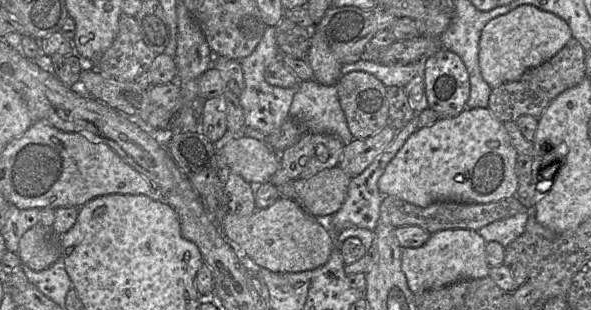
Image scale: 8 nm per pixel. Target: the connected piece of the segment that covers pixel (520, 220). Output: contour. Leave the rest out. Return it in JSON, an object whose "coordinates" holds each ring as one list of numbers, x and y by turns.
{"coordinates":[[528,211,514,216,494,221,482,228,477,233,485,242,496,241,506,248,511,242,525,232]]}

